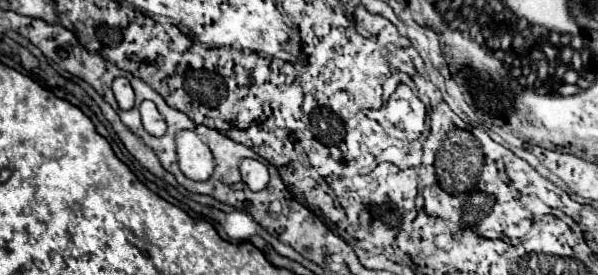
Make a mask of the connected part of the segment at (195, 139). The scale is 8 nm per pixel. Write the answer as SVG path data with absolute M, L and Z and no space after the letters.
M195 131L177 133L177 157L181 171L193 181L207 181L215 169L215 157Z

